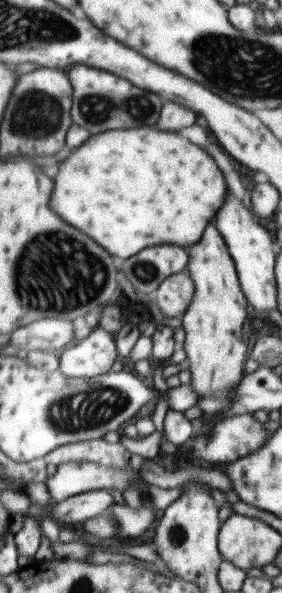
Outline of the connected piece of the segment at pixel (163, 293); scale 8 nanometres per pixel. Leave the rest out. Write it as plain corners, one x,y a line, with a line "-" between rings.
186,270
168,277
155,292
155,302
167,317
183,315
194,300
194,282

